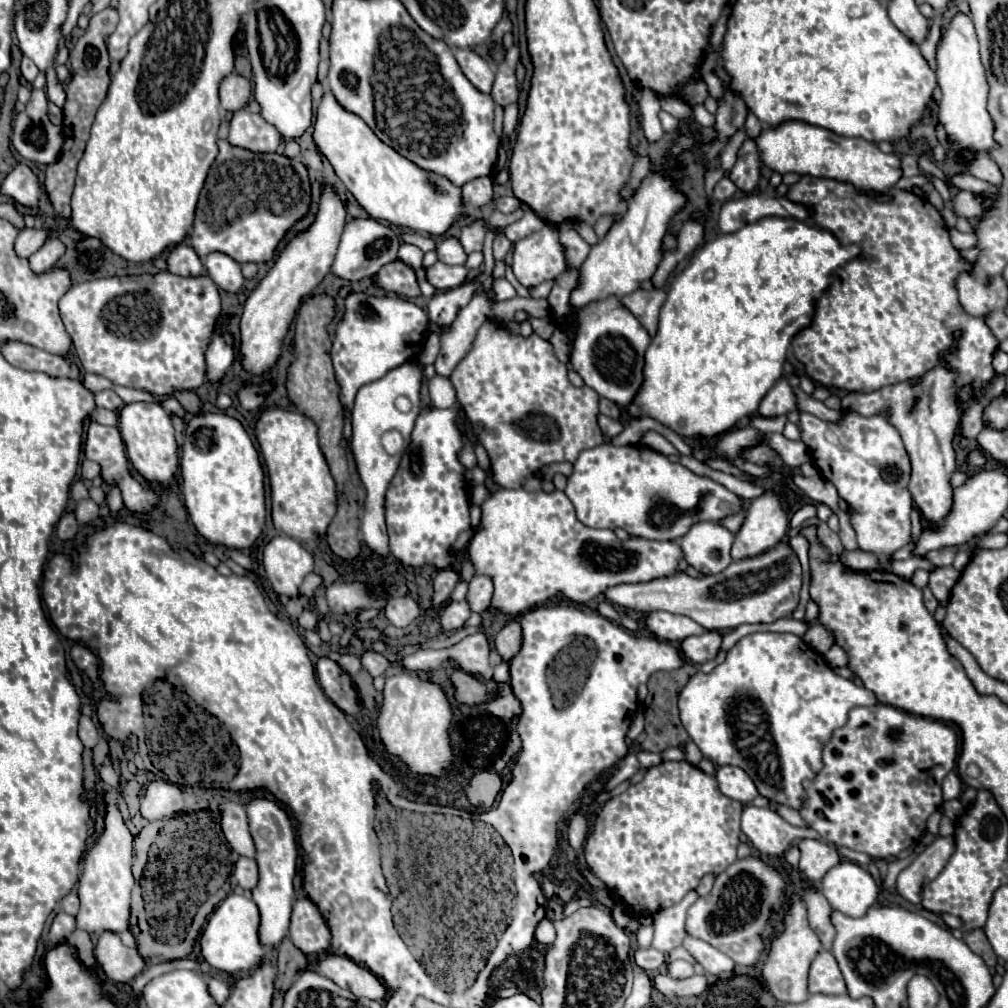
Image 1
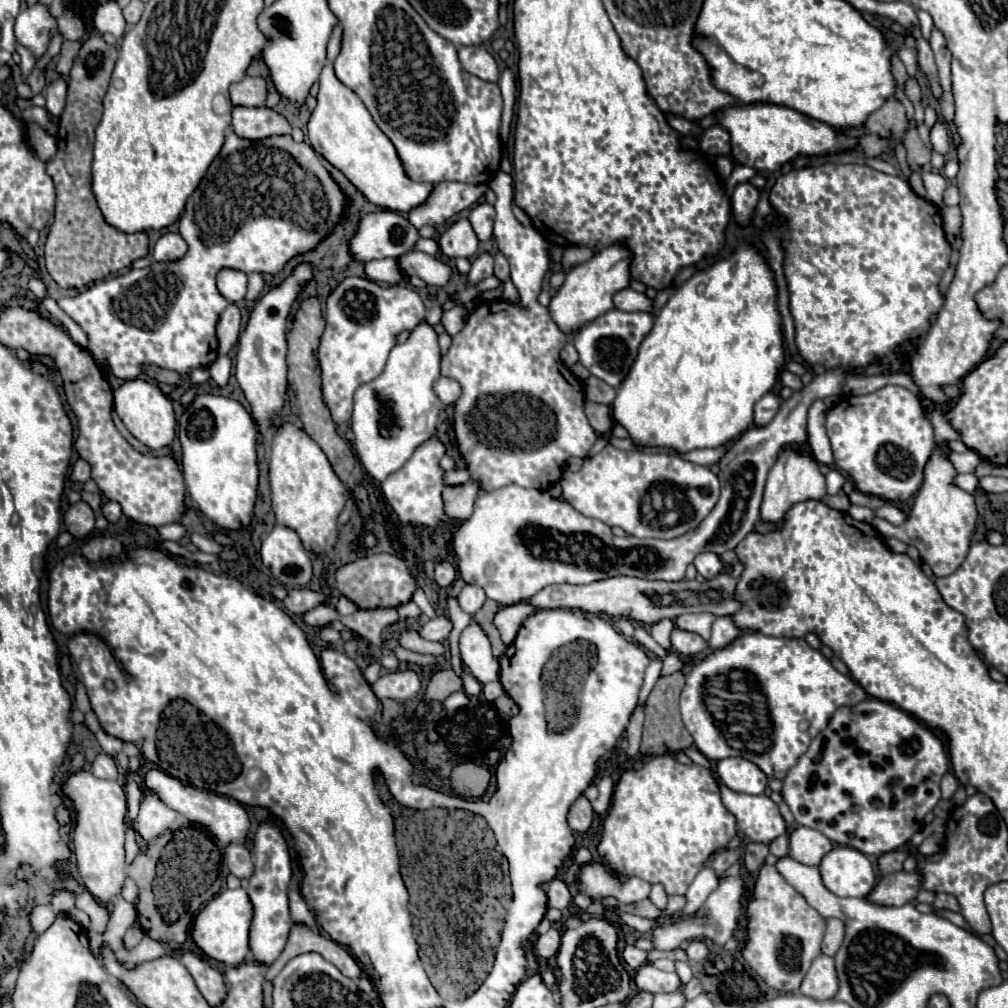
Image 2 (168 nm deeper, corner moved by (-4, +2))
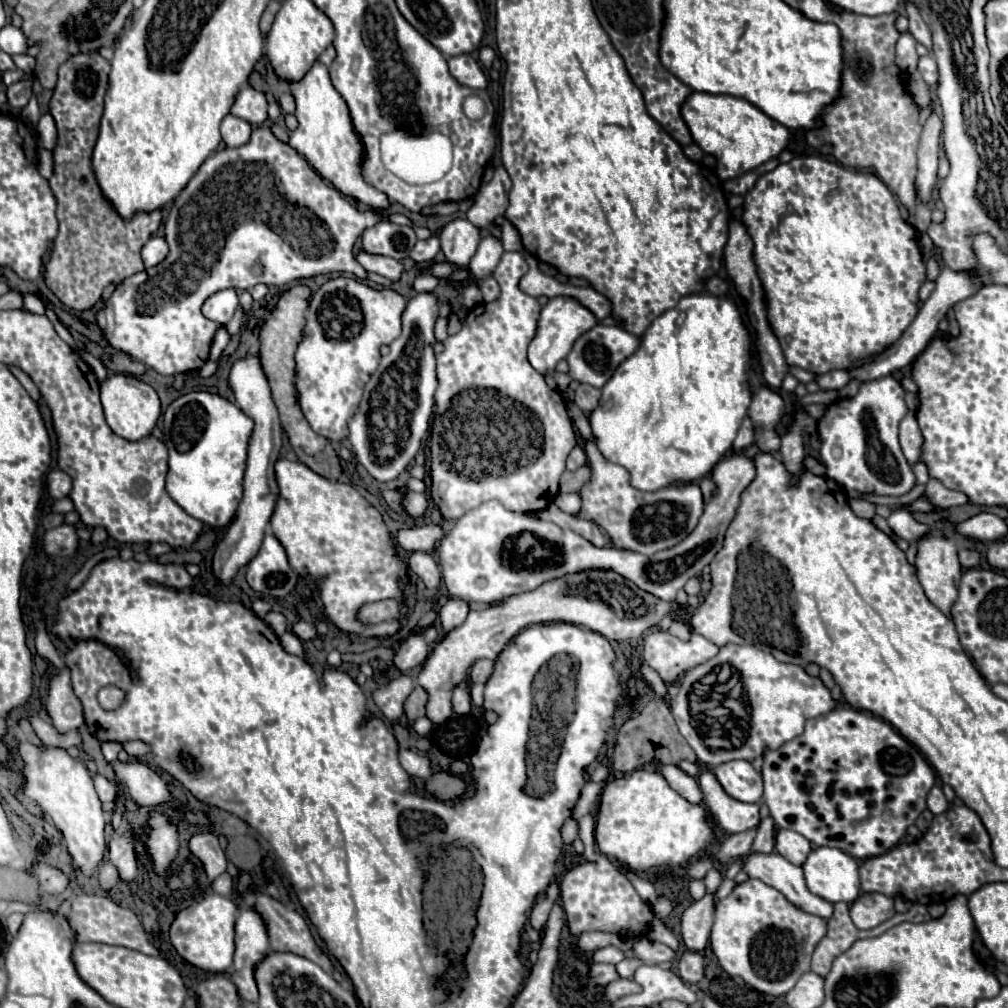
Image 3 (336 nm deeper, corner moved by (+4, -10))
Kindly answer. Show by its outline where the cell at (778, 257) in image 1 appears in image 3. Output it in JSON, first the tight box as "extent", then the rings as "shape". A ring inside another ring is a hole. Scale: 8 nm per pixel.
{"extent":[589,293,753,491],"shape":[[[691,293],[691,295],[685,295],[685,297],[679,299],[677,307],[667,309],[663,315],[659,315],[647,327],[647,331],[643,333],[643,341],[641,341],[639,349],[617,367],[613,377],[601,389],[603,395],[601,395],[599,407],[589,415],[589,423],[591,423],[593,435],[597,439],[597,447],[599,447],[599,451],[603,453],[603,457],[607,461],[623,465],[631,473],[631,485],[635,489],[639,489],[639,491],[657,491],[657,489],[661,489],[665,485],[671,485],[671,483],[677,483],[677,481],[701,479],[707,473],[711,473],[713,465],[719,459],[723,459],[731,451],[731,447],[733,447],[733,441],[737,437],[739,425],[741,425],[743,417],[747,415],[747,411],[749,411],[749,403],[751,403],[751,387],[749,387],[751,375],[753,375],[751,337],[749,337],[749,331],[747,331],[743,319],[741,319],[741,311],[739,311],[737,301],[731,299],[731,297],[717,297],[717,295],[711,295],[711,293]]]}

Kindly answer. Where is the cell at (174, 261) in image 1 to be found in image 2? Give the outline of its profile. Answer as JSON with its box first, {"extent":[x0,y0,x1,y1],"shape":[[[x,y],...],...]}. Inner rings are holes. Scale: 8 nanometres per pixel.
{"extent":[153,233,187,261],"shape":[[[163,233],[153,247],[155,261],[175,261],[187,253],[187,243],[179,233]]]}

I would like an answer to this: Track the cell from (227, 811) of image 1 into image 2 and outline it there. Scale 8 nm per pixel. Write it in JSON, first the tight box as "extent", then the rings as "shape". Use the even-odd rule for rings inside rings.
{"extent":[145,769,249,847],"shape":[[[151,769],[145,773],[145,787],[149,791],[153,791],[167,807],[175,809],[177,813],[185,815],[189,821],[193,823],[201,823],[203,827],[207,827],[209,831],[213,831],[213,837],[217,839],[217,843],[221,847],[229,845],[231,841],[235,843],[243,843],[245,835],[249,831],[249,817],[243,809],[241,803],[237,803],[235,799],[211,793],[211,791],[203,791],[203,789],[195,789],[193,785],[185,785],[179,779],[167,775],[161,769]]]}

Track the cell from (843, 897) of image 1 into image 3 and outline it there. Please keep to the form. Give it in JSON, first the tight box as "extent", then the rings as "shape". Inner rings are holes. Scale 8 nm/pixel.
{"extent":[803,849,861,903],"shape":[[[813,849],[803,863],[803,871],[807,889],[831,903],[853,903],[861,893],[859,863],[839,849]]]}

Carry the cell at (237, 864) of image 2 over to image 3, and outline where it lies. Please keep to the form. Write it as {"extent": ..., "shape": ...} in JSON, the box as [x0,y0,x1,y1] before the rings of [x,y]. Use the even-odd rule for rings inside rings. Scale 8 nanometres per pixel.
{"extent":[189,833,227,881],"shape":[[[199,833],[191,837],[189,849],[193,855],[197,855],[203,861],[205,873],[211,881],[215,881],[219,875],[227,871],[227,857],[219,845],[217,835],[213,833]]]}

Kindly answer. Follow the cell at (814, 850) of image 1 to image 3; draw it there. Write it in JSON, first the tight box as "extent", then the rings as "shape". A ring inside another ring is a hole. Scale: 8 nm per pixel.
{"extent":[775,829,811,865],"shape":[[[779,829],[775,837],[775,851],[793,865],[803,865],[807,853],[811,853],[811,843],[797,831]]]}

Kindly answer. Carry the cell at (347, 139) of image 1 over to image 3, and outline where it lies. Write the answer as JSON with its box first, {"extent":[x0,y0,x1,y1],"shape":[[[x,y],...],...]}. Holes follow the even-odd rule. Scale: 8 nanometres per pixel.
{"extent":[289,61,391,211],"shape":[[[315,61],[313,69],[301,81],[291,85],[291,93],[297,103],[295,117],[299,121],[299,127],[291,131],[289,145],[297,153],[301,153],[307,159],[307,163],[323,179],[333,183],[343,195],[353,197],[375,211],[387,211],[391,205],[389,197],[385,193],[379,193],[379,189],[375,189],[373,185],[367,185],[367,181],[363,181],[363,141],[359,141],[359,133],[355,133],[355,127],[351,125],[349,107],[333,87],[327,67]]]}

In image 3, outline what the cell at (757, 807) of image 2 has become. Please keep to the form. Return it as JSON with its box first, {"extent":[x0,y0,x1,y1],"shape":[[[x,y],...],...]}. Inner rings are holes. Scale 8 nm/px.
{"extent":[699,771,761,833],"shape":[[[703,771],[699,775],[699,787],[703,793],[705,807],[713,813],[715,821],[729,833],[745,833],[751,829],[757,829],[761,823],[759,817],[759,805],[741,803],[725,795],[723,787],[719,785],[717,777],[711,771]]]}

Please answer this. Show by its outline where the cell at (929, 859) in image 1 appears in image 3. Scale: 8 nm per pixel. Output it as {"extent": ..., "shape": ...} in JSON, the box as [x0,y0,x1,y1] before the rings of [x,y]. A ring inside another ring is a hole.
{"extent":[851,893,895,929],"shape":[[[863,893],[851,905],[851,919],[859,929],[873,929],[895,915],[893,897],[881,893]]]}

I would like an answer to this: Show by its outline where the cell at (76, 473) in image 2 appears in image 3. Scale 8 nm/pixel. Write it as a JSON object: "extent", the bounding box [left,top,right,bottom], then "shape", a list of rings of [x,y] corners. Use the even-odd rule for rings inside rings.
{"extent":[47,469,73,499],"shape":[[[61,469],[49,471],[49,475],[47,475],[47,491],[49,491],[51,497],[63,499],[63,497],[67,497],[71,493],[71,489],[73,489],[73,481],[65,471],[61,471]]]}

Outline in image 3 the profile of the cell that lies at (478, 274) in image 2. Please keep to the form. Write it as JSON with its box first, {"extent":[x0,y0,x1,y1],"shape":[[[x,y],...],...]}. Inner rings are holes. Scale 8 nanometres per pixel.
{"extent":[469,237,503,279],"shape":[[[485,237],[479,243],[479,249],[475,253],[475,257],[469,263],[469,273],[473,279],[483,279],[489,277],[493,273],[493,269],[497,267],[499,259],[501,259],[503,247],[501,241],[495,237]]]}

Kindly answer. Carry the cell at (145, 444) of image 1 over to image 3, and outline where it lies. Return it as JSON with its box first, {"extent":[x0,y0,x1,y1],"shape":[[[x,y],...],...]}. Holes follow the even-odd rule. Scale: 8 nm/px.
{"extent":[101,375,161,441],"shape":[[[131,375],[107,377],[107,381],[101,383],[101,403],[107,417],[107,425],[113,429],[113,433],[127,441],[147,439],[153,433],[157,419],[161,415],[161,401],[155,389]]]}

